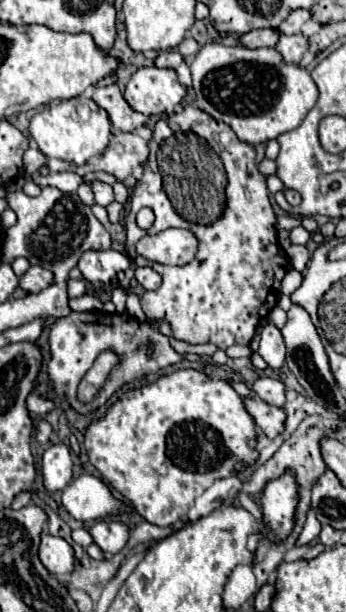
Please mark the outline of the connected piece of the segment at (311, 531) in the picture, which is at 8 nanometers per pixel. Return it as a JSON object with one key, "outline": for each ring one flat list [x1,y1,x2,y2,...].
{"outline":[[310,508,310,510,306,512,306,522,304,522,304,528,302,528,302,532,300,532,298,540,296,540,296,546,306,546,306,544,310,544,318,534,320,534,320,522,318,522,314,510]]}

